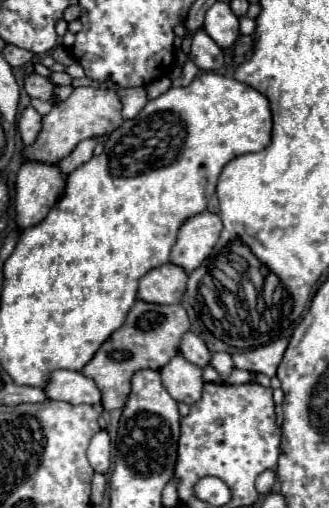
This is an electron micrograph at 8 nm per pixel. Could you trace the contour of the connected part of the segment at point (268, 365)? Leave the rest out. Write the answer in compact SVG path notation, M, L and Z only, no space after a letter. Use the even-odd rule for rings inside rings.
M277 339L269 345L259 347L259 349L251 349L247 353L235 353L233 363L239 369L253 371L253 373L265 373L267 377L273 377L277 373L281 359L283 359L287 343L289 343L287 339Z

